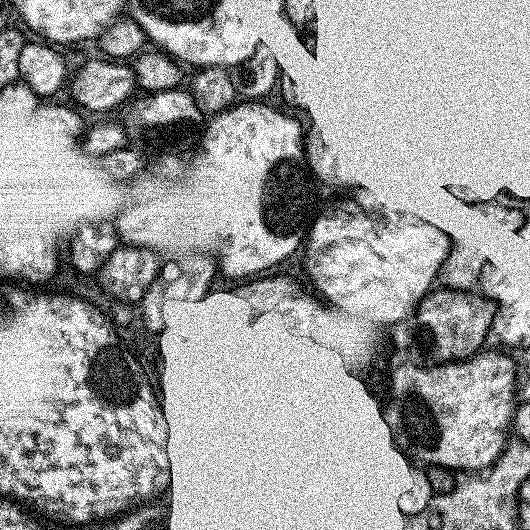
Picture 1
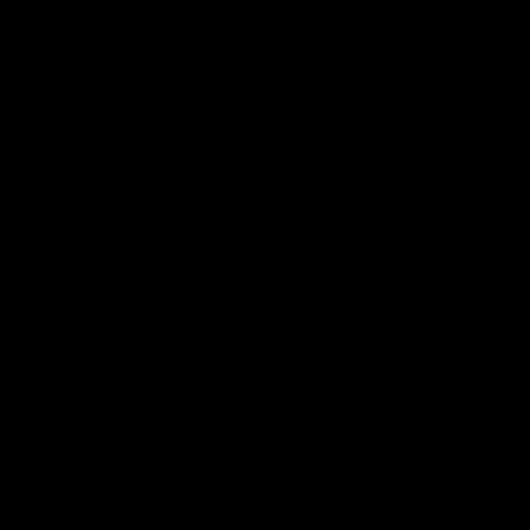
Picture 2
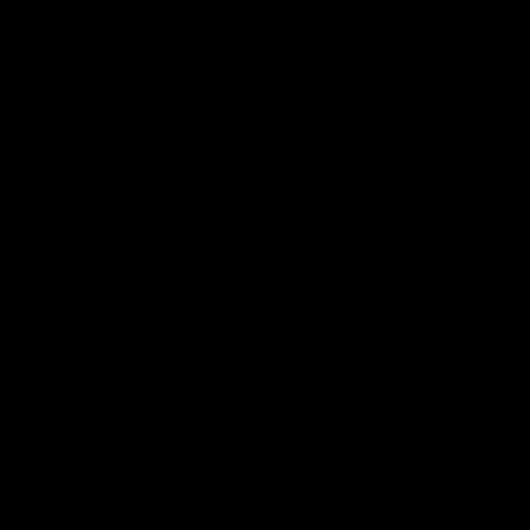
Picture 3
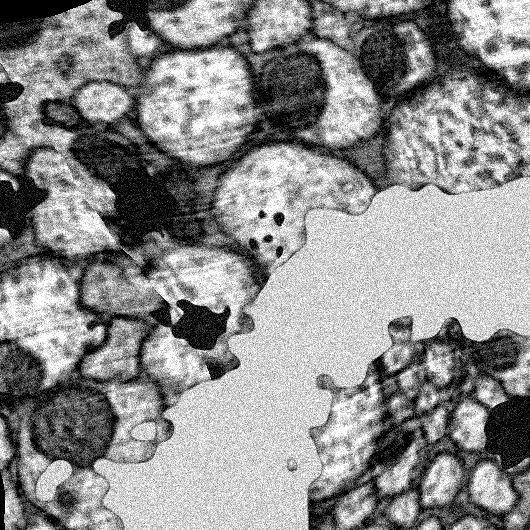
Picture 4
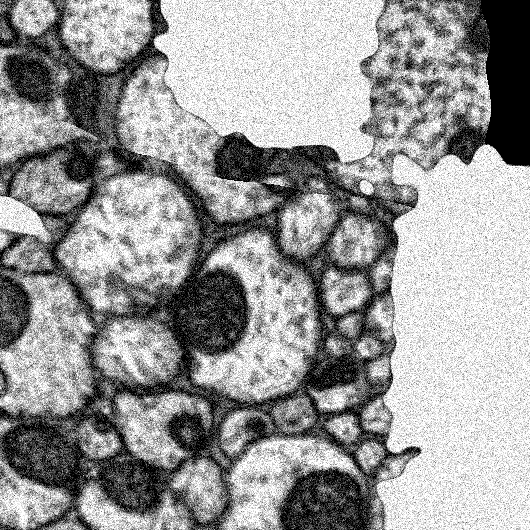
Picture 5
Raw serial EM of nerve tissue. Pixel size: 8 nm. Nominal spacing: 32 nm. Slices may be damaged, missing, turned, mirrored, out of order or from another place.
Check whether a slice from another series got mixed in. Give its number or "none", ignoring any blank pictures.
none

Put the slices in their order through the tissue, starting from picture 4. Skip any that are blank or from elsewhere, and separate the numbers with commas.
4, 1, 5

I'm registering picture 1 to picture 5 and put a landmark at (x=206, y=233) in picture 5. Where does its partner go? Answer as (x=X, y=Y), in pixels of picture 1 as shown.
(x=299, y=265)

